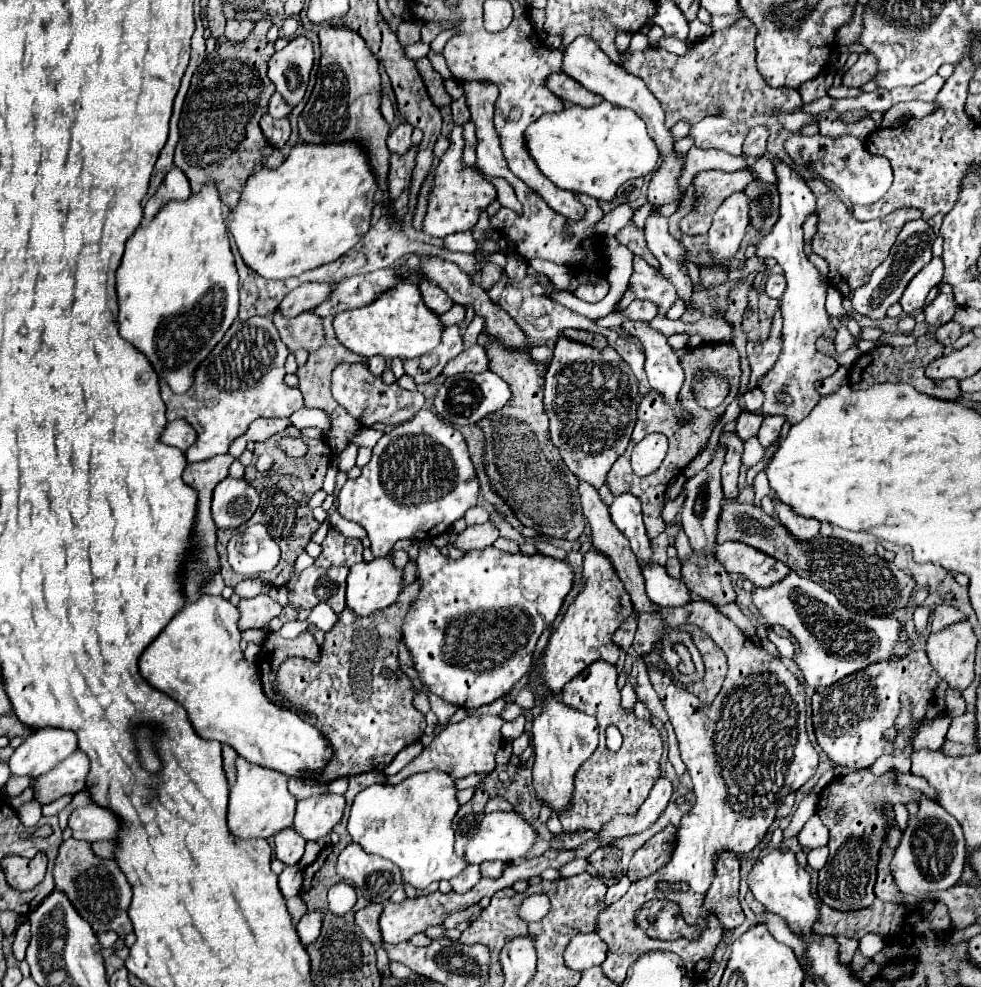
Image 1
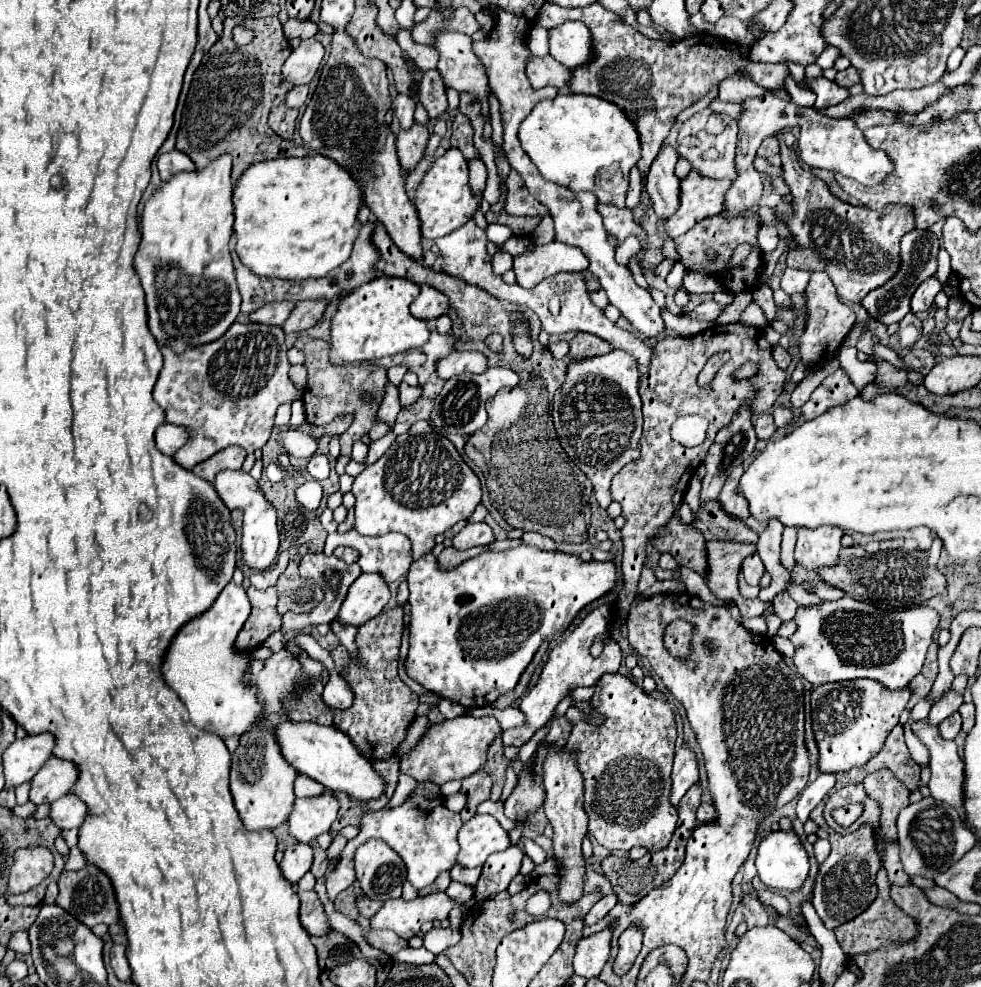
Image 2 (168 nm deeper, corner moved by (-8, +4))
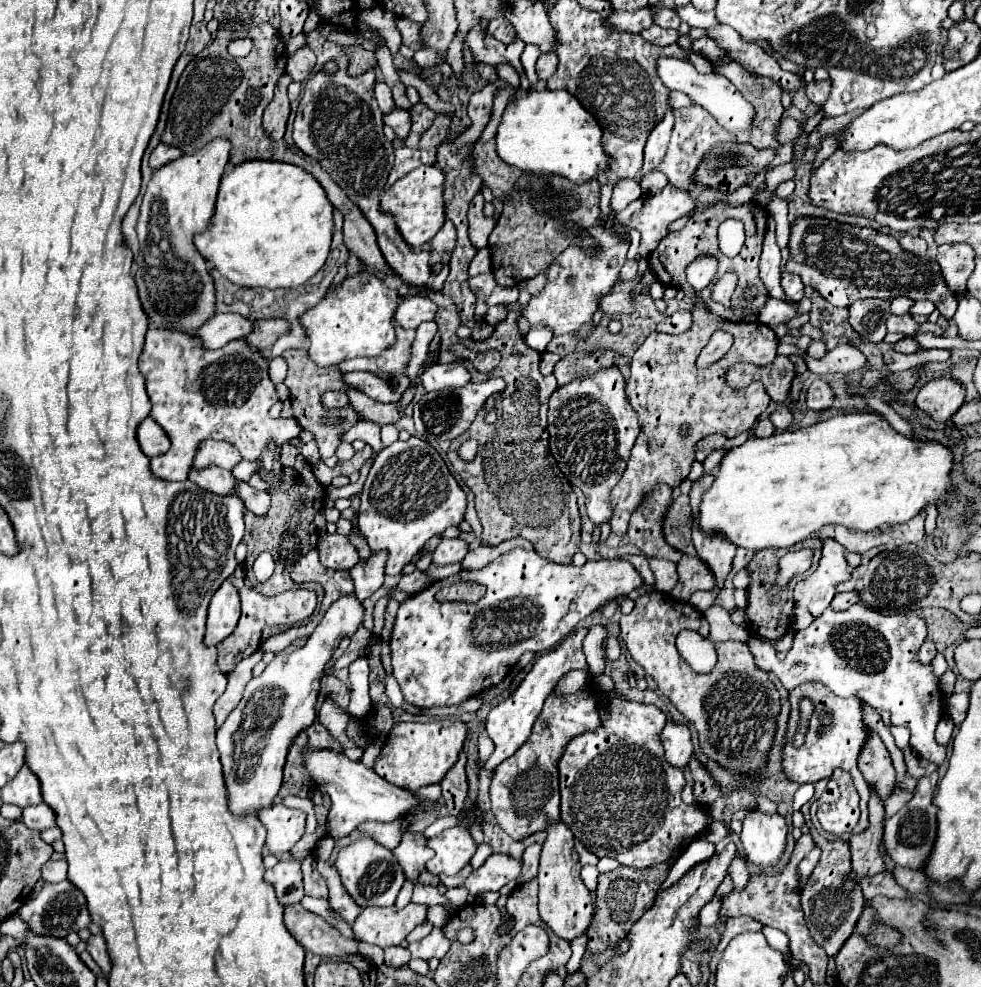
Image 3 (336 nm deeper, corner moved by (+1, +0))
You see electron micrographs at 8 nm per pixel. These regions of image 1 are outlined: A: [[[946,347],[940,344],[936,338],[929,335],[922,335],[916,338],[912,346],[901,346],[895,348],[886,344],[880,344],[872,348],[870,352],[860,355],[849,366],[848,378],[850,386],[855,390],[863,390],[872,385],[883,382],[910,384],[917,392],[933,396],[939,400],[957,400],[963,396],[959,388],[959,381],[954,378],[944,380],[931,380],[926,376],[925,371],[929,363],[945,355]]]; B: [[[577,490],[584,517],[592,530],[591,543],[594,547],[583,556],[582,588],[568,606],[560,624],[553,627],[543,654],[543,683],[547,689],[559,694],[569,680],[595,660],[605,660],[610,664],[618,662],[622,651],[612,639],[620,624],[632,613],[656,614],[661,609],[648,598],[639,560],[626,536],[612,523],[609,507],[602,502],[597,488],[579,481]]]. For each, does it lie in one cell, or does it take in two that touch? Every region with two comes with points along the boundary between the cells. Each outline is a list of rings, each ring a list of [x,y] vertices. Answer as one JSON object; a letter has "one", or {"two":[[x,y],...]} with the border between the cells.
{"A":"one","B":{"two":[[594,547],[604,552],[612,561],[612,565],[635,611]]}}

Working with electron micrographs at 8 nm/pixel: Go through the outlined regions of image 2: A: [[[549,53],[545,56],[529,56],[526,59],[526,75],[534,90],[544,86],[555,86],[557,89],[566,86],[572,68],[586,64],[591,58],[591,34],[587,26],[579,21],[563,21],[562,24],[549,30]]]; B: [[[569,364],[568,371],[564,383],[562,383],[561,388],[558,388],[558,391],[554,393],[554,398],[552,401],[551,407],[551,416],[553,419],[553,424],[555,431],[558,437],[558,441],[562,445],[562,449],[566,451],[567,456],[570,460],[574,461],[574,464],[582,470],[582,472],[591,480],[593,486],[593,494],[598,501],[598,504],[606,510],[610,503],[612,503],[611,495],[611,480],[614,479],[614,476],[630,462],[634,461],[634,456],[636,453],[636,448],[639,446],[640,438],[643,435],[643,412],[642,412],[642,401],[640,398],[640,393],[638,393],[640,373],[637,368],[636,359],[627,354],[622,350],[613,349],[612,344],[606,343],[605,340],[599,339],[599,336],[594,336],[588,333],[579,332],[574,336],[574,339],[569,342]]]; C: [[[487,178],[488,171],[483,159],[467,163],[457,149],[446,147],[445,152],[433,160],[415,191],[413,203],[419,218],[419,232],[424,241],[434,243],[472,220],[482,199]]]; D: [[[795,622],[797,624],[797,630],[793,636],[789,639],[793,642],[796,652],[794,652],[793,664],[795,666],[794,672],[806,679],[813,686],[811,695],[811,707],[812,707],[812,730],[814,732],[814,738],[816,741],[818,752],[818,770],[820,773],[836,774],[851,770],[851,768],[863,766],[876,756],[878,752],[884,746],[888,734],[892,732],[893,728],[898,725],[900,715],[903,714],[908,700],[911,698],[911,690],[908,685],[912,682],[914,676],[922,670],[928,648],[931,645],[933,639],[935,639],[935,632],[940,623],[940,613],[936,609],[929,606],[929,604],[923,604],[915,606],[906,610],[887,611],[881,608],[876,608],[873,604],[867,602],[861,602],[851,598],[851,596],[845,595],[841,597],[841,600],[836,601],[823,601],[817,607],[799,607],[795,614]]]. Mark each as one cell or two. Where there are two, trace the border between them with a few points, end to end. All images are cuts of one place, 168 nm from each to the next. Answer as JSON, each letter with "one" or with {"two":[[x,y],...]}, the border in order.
{"A":{"two":[[549,52],[557,61],[570,69]]},"B":{"two":[[612,348],[607,353],[570,362]]},"C":{"two":[[469,163],[469,187],[475,194],[481,196]]},"D":{"two":[[813,687],[821,683],[858,678],[872,679],[891,690],[907,687]]}}

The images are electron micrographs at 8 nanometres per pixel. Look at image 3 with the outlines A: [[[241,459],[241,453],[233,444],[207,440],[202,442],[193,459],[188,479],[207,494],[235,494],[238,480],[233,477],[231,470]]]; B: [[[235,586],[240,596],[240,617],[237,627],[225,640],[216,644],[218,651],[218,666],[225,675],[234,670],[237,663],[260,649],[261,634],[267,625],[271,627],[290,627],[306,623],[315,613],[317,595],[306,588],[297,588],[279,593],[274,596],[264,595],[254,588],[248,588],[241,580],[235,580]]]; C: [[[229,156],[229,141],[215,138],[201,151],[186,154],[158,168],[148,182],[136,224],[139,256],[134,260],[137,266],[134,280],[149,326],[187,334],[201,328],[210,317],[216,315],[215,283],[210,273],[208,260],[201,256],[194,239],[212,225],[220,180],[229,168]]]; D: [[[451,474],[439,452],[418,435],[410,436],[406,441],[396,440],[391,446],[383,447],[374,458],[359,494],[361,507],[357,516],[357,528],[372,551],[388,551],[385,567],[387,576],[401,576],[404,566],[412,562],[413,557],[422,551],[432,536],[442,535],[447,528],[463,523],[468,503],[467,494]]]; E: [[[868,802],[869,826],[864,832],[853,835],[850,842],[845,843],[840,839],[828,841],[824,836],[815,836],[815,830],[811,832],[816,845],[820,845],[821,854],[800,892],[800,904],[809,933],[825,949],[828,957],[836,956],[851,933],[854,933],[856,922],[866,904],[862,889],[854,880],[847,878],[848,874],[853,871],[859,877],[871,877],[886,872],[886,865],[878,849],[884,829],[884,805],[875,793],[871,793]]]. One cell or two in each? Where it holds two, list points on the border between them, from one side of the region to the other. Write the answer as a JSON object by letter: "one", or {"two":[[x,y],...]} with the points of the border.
{"A":{"two":[[192,469],[198,470],[207,466],[217,465],[230,471]]},"B":"one","C":"one","D":"one","E":{"two":[[848,843],[849,863],[852,870]]}}

